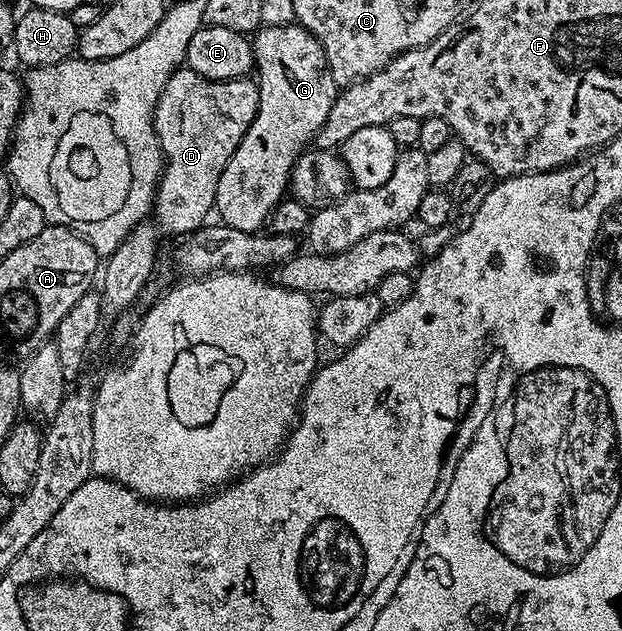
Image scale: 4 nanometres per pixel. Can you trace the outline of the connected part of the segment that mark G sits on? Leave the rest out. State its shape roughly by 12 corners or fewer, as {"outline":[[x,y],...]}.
{"outline":[[301,25],[259,28],[260,107],[214,209],[259,232],[340,86]]}

